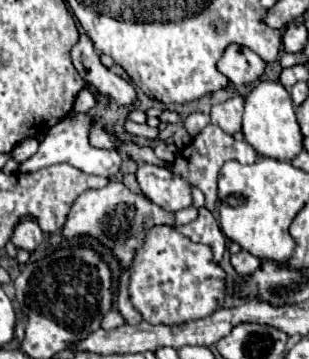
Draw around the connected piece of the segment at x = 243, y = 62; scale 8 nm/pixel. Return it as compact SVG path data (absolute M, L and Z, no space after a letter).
M229 45L217 63L217 69L233 83L245 85L253 83L263 75L265 61L251 49L241 45Z

